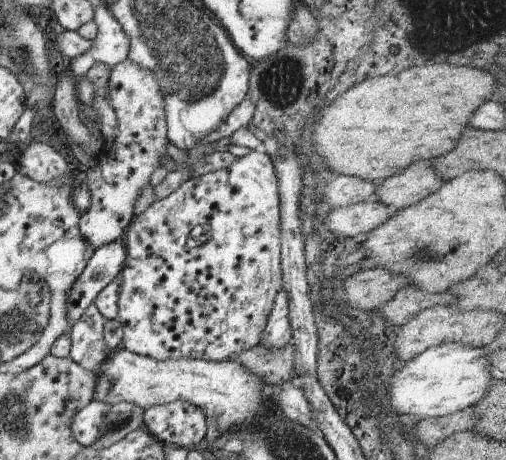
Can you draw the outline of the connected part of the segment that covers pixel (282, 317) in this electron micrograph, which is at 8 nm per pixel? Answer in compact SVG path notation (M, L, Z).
M282 291L277 294L277 300L274 301L274 308L270 313L259 344L263 344L268 349L277 349L292 342L292 338L292 325L289 321L289 298L286 292Z

